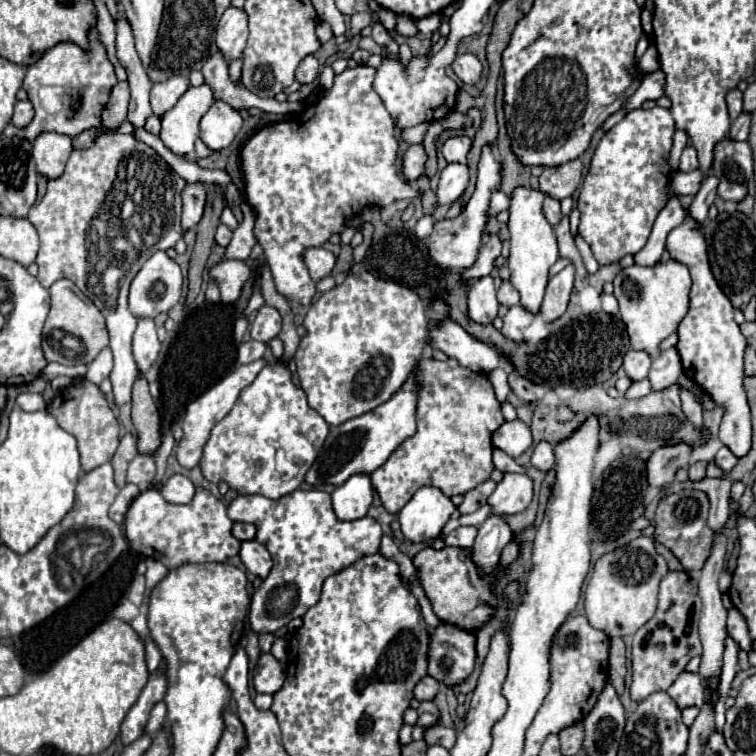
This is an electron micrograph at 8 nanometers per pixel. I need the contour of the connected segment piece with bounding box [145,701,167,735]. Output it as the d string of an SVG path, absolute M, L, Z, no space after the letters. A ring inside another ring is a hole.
M159 701L159 703L153 707L153 711L151 711L151 719L149 719L149 723L147 723L145 733L155 735L155 733L163 727L163 723L165 723L165 713L167 713L165 703L163 703L163 701Z

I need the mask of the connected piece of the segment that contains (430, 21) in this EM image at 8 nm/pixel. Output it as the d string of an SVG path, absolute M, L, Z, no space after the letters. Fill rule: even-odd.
M435 13L424 17L417 22L417 29L420 34L433 34L441 25L441 13Z

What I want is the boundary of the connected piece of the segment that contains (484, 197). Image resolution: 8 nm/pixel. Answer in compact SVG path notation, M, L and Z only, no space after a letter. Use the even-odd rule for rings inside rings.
M487 143L483 147L481 153L481 161L479 161L479 175L477 175L477 185L475 191L471 195L471 199L467 201L463 213L455 219L443 219L437 221L433 227L433 233L427 241L429 247L429 255L433 259L433 263L441 269L441 271L465 271L469 269L477 255L479 255L479 247L481 247L481 237L485 233L485 225L487 225L487 211L489 211L489 199L493 195L495 189L499 189L501 185L501 171L503 171L503 163L497 161L495 157L497 153L497 145Z

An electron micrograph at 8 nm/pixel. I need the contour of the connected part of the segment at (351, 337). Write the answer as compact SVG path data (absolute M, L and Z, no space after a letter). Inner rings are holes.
M369 271L351 273L335 289L321 293L309 307L305 321L305 337L301 337L299 349L295 353L297 373L301 387L307 393L309 405L329 423L341 425L347 419L359 417L377 405L385 403L409 377L413 367L423 355L427 337L427 317L425 301L411 289L385 281Z

